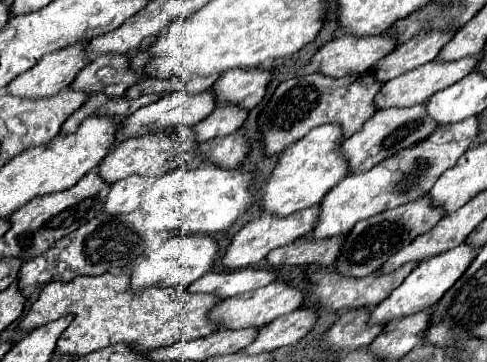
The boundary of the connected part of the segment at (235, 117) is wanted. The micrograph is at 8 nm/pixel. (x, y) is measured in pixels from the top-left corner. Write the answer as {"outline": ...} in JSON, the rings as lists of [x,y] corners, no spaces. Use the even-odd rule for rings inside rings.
{"outline":[[[220,105],[214,109],[210,117],[200,121],[194,131],[198,141],[208,141],[212,137],[224,137],[234,131],[238,131],[248,117],[248,109],[242,109],[240,105]]]}

